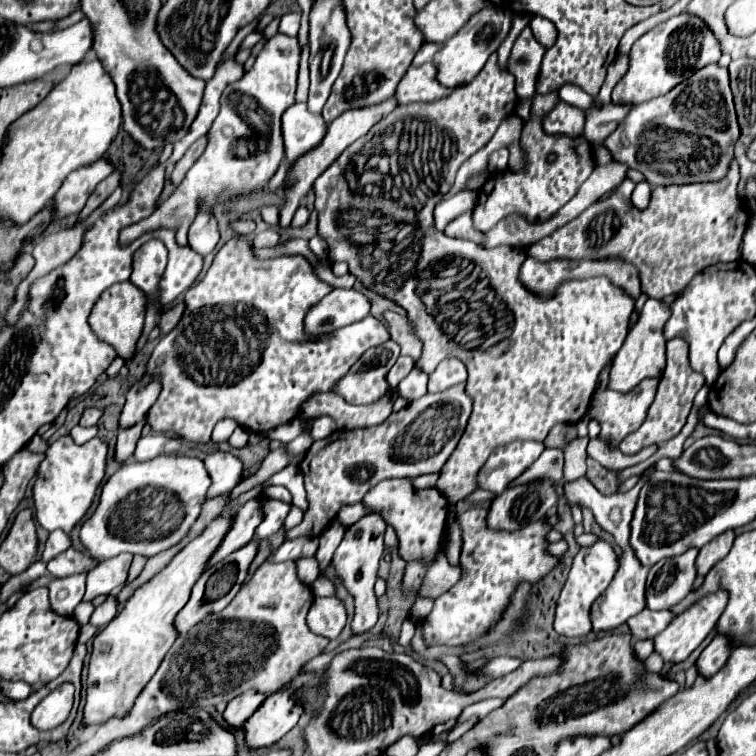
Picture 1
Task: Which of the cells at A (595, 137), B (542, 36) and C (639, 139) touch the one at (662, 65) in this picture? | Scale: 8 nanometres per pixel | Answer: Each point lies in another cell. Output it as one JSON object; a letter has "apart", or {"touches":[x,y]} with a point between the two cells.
{"A":{"touches":[621,104]},"B":"apart","C":{"touches":[675,86]}}

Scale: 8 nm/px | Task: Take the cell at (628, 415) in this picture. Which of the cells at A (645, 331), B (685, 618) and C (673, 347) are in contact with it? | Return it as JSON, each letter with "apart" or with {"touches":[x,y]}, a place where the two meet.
{"A":{"touches":[634,387]},"B":"apart","C":{"touches":[645,415]}}

